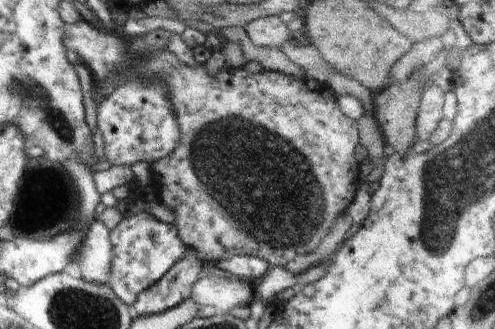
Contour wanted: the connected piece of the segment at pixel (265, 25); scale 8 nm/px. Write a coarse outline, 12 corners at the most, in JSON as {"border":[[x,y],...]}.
{"border":[[280,16],[252,20],[251,42],[278,48],[294,36]]}

